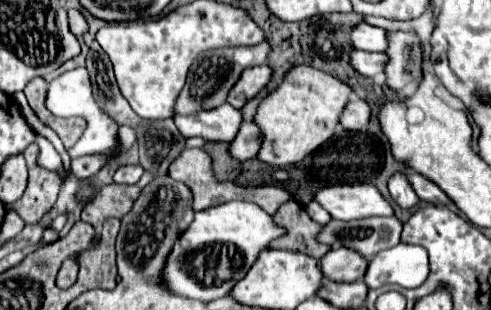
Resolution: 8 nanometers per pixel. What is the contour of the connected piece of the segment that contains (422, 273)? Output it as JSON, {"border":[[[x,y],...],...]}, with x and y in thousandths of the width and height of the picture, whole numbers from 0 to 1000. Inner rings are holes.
{"border":[[[811,787],[790,800],[749,845],[741,916],[774,929],[782,916],[811,916],[819,929],[851,929],[872,897],[872,819],[855,794]]]}

